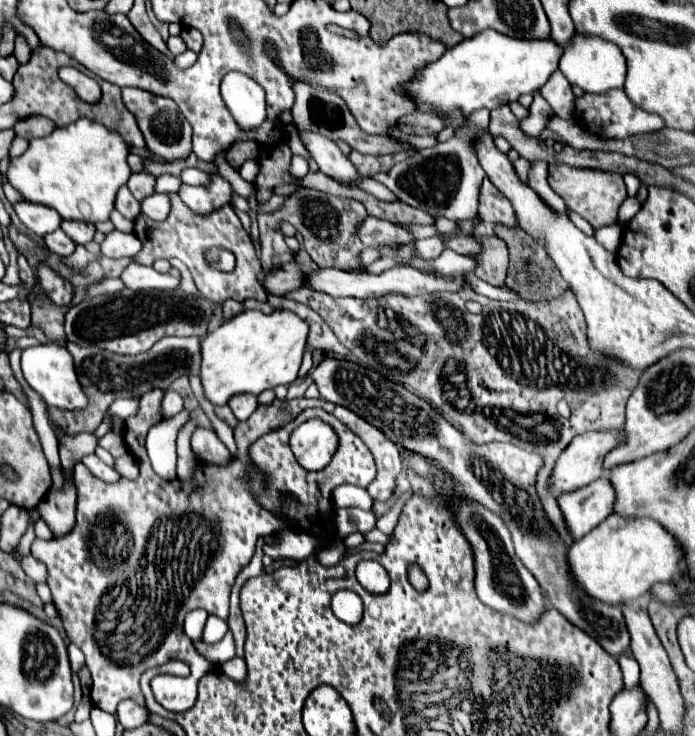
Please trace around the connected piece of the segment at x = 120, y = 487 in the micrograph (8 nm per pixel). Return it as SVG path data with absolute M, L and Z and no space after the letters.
M151 389L149 393L145 393L141 397L141 403L139 403L139 413L135 417L129 417L127 419L127 429L125 429L125 441L127 441L127 447L133 449L137 461L139 461L139 467L141 467L141 473L135 481L129 481L125 477L121 477L117 483L105 483L105 481L99 481L95 475L91 475L91 471L87 467L83 467L83 463L77 463L75 465L75 487L77 487L77 523L75 527L65 535L65 537L53 537L53 539L35 539L31 543L31 555L41 559L47 569L49 569L49 589L53 593L53 601L55 601L55 607L63 619L63 625L65 625L65 631L71 639L71 643L75 643L83 653L85 653L85 663L91 671L91 677L93 677L93 687L91 687L91 699L93 699L93 705L103 709L103 711L115 711L119 701L123 699L133 699L137 703L143 703L143 695L141 695L141 689L139 689L139 675L149 669L149 667L157 667L169 659L181 659L190 667L191 673L189 677L175 677L175 675L157 675L153 681L151 681L151 689L153 689L153 695L155 699L169 711L187 711L189 707L193 707L195 699L197 699L197 681L209 673L212 668L212 664L193 647L193 643L189 641L189 637L185 637L183 633L183 619L189 611L193 609L207 609L207 613L211 615L225 615L227 619L227 609L229 609L229 593L231 593L231 585L237 577L237 573L243 569L243 565L247 565L253 557L253 551L255 551L255 541L259 535L274 535L278 533L283 533L283 531L289 531L291 525L289 521L285 521L281 517L281 513L277 511L269 511L265 509L257 499L259 499L259 493L263 493L266 489L266 476L253 465L253 461L249 459L247 451L249 451L249 445L253 441L257 441L259 437L263 437L265 433L281 427L281 425L287 425L291 421L291 407L289 407L289 401L279 401L275 399L273 403L269 405L259 405L257 411L243 423L239 423L235 427L235 441L237 441L237 447L239 447L239 453L237 457L233 457L233 461L225 467L217 467L217 465L205 465L205 463L199 463L197 465L197 471L193 475L193 481L187 483L187 489L185 489L185 483L179 481L179 479L173 479L173 481L165 481L161 477L157 477L157 473L151 469L151 463L145 455L145 431L149 431L151 425L155 425L157 421L163 419L161 415L161 397L163 397L163 389Z

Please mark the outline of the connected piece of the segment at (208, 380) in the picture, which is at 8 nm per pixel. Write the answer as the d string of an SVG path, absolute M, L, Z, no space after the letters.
M245 309L207 333L207 337L201 339L201 385L207 401L213 405L227 405L233 395L259 395L265 389L293 383L301 367L307 331L309 325L291 311L275 309L265 315Z

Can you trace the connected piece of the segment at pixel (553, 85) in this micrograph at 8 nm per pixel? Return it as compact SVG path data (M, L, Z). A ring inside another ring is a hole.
M559 69L541 87L541 93L545 95L547 103L553 107L555 115L559 115L559 117L575 117L575 95L571 91L569 81L563 77L563 73Z

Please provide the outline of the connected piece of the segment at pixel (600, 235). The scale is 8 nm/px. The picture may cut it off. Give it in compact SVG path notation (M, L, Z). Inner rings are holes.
M613 223L613 225L607 225L607 227L595 229L595 239L597 239L607 251L615 253L617 247L619 247L619 243L621 243L621 233L623 233L621 225L619 225L619 223Z

